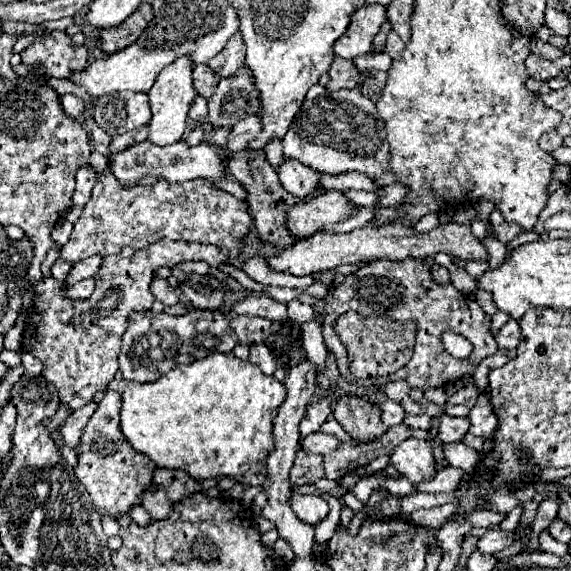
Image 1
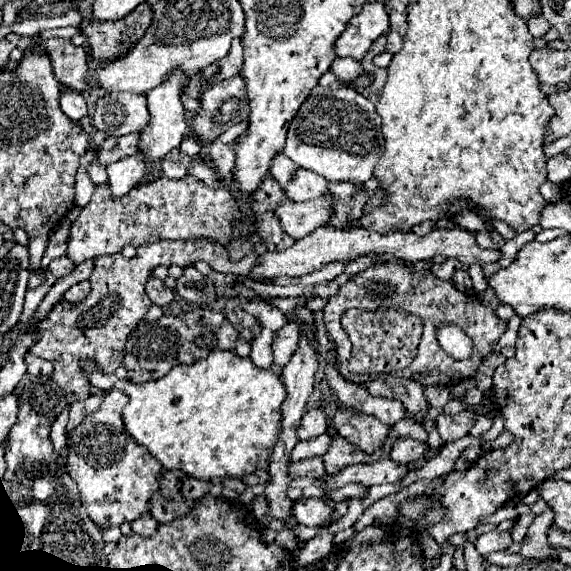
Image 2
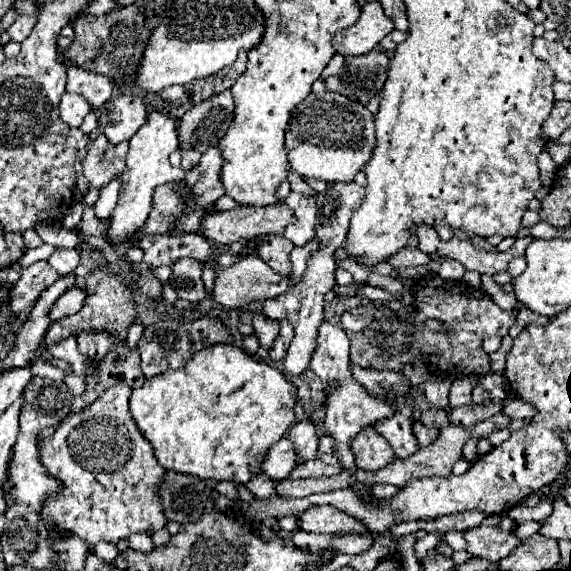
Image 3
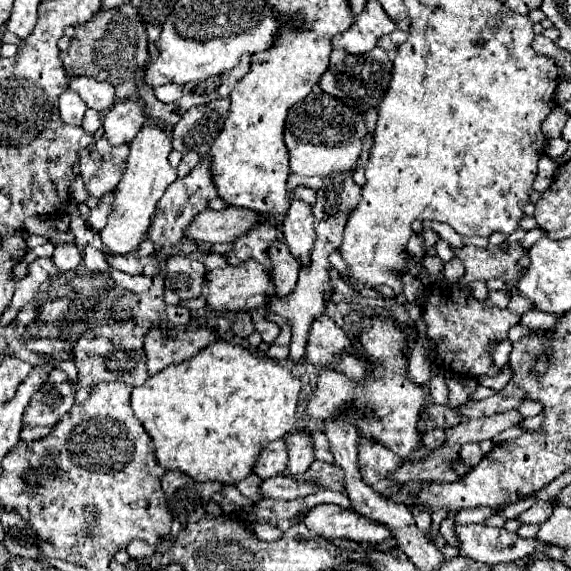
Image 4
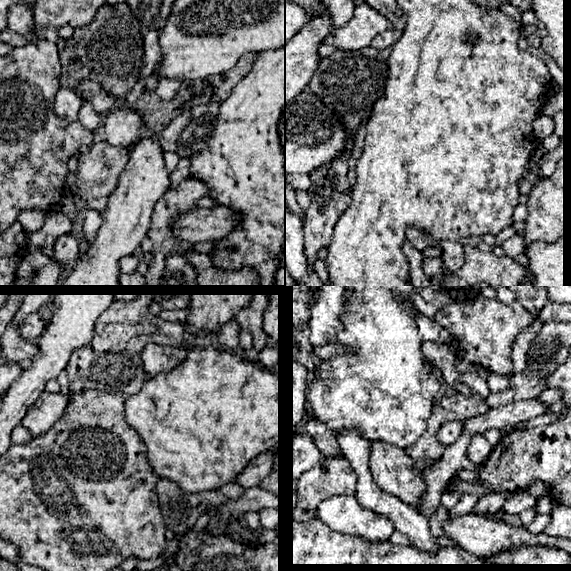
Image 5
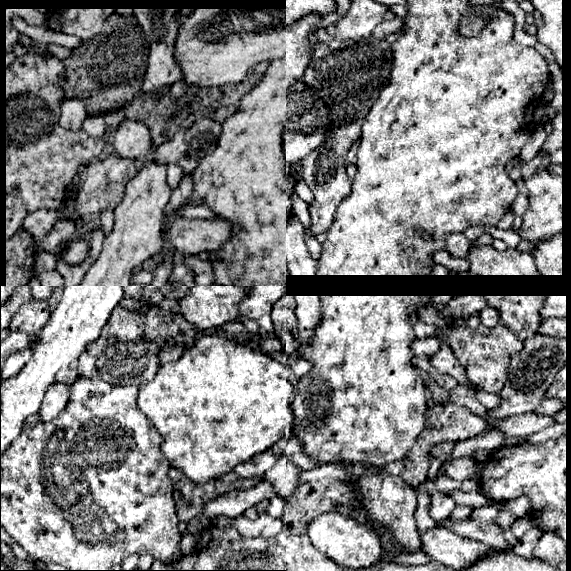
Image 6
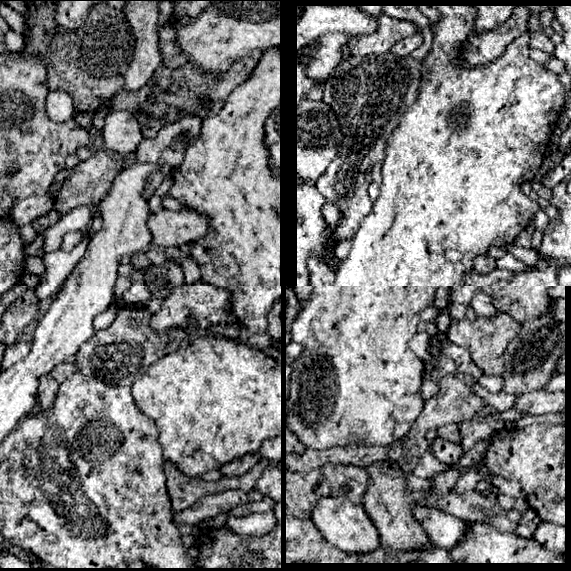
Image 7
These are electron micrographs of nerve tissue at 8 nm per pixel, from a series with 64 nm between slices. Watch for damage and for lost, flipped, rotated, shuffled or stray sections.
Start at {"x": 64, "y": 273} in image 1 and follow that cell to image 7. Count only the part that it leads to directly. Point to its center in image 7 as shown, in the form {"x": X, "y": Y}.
{"x": 72, "y": 239}

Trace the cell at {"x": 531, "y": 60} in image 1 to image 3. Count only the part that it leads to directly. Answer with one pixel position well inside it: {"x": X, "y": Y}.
{"x": 565, "y": 68}

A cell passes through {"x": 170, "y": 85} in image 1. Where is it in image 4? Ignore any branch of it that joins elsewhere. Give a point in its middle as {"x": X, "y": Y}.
{"x": 147, "y": 173}

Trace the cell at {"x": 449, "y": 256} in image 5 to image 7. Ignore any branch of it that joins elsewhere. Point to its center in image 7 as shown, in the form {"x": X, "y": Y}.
{"x": 483, "y": 264}

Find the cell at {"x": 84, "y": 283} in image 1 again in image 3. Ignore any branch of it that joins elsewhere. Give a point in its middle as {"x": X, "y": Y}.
{"x": 72, "y": 301}

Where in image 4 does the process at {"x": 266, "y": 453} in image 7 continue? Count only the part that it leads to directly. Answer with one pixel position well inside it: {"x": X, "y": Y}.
{"x": 322, "y": 452}

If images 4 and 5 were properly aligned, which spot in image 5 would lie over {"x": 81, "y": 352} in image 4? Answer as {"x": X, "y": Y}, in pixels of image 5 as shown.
{"x": 73, "y": 361}

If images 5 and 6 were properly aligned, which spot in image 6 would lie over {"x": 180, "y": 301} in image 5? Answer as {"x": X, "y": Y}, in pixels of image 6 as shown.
{"x": 189, "y": 291}

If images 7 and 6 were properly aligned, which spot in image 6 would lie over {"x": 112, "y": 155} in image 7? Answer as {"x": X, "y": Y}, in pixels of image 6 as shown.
{"x": 124, "y": 164}

